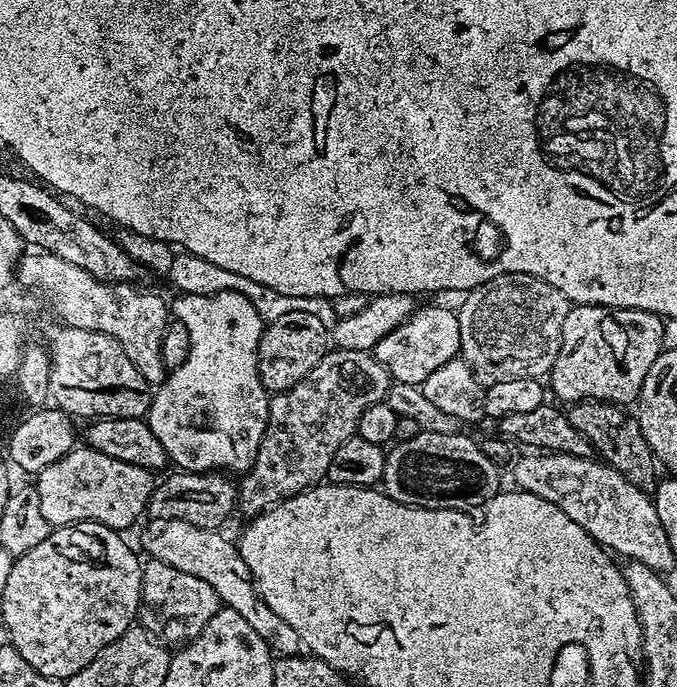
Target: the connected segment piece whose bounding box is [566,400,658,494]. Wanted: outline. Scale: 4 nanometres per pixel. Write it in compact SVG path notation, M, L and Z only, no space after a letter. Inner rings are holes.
M582 400L579 404L571 405L566 415L570 426L574 426L578 434L591 442L593 453L608 467L618 470L618 474L622 474L626 482L637 484L649 494L656 489L658 461L642 434L639 419L633 413L631 416L619 404L605 404L602 400Z

